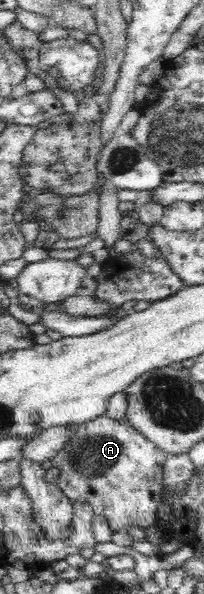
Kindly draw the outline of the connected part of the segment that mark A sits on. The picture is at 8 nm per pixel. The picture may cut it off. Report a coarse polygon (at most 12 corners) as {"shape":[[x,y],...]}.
{"shape":[[124,419],[71,425],[47,466],[113,532],[158,522],[167,454]]}

